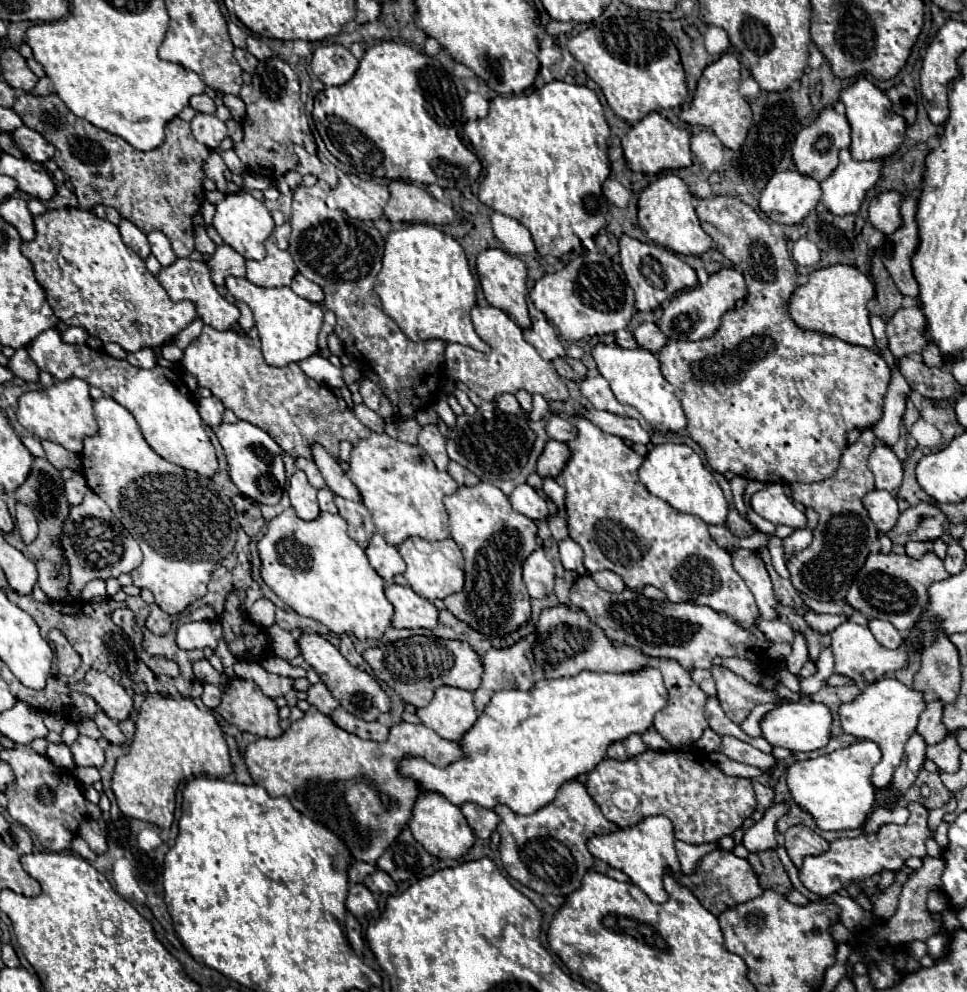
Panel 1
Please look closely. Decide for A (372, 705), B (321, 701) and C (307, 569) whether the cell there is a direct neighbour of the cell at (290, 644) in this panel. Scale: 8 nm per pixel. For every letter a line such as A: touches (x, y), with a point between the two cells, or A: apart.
A: touches (298, 645)
B: apart
C: apart

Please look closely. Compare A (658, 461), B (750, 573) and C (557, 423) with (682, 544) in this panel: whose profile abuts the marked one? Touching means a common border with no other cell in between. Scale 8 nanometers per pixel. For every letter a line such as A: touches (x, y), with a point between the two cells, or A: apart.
A: touches (666, 500)
B: touches (746, 584)
C: touches (574, 428)

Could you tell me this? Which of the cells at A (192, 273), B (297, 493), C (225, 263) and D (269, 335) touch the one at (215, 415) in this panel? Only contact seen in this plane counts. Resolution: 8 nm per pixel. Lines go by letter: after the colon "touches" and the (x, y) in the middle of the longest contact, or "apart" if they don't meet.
A: apart
B: apart
C: apart
D: apart

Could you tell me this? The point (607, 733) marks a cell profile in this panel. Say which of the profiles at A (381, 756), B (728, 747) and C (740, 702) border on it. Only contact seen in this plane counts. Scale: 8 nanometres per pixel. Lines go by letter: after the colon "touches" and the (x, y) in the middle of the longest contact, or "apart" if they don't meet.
A: touches (428, 762)
B: apart
C: apart

